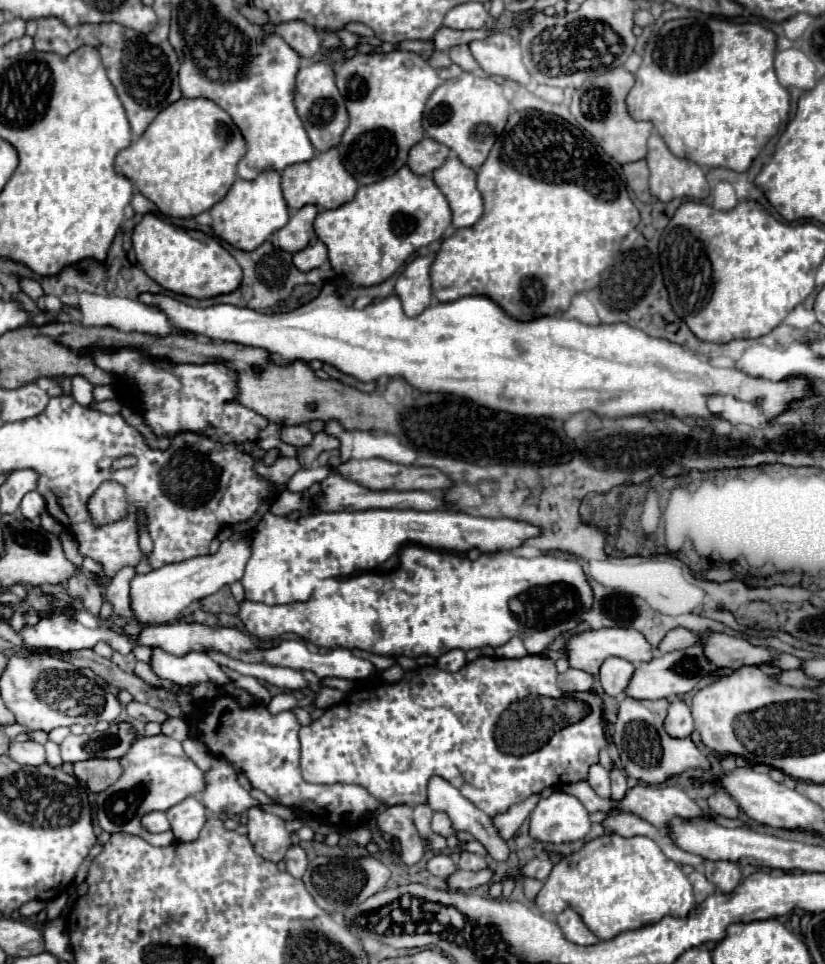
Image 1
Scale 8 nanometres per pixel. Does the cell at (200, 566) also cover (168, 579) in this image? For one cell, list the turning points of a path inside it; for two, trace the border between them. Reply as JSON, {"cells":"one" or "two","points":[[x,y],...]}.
{"cells":"one","points":[[184,572]]}

